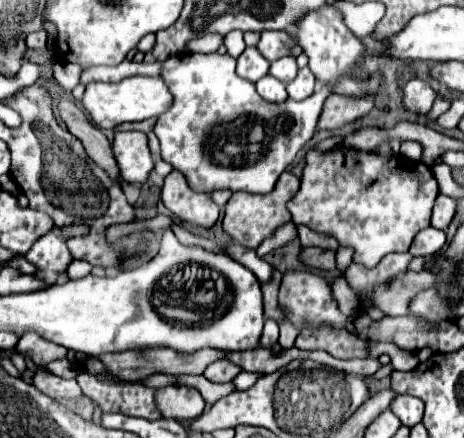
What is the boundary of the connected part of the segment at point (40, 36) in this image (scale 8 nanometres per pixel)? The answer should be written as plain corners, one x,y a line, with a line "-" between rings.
39,30
27,36
27,46
33,50
45,50
47,48
47,32

